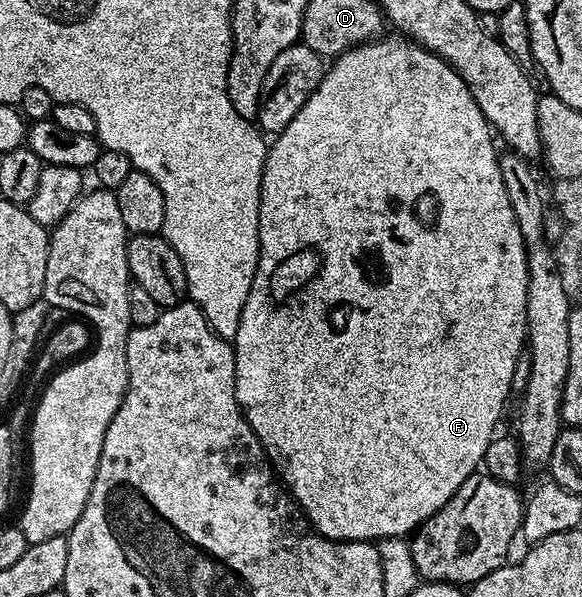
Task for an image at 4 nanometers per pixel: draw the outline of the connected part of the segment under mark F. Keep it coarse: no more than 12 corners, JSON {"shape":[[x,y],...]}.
{"shape":[[379,37],[277,131],[234,394],[334,542],[482,465],[492,127]]}

